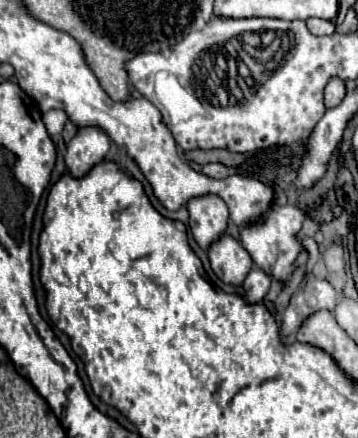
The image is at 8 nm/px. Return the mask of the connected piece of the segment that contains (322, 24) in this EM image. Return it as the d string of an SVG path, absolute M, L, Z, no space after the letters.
M317 17L307 21L307 27L309 27L311 33L333 33L335 31L335 25L331 21L323 21L323 19L317 19Z

